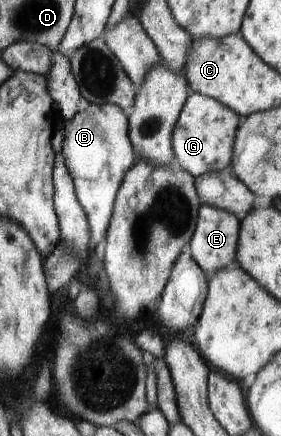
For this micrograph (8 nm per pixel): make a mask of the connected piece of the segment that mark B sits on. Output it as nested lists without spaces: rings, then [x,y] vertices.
[[[90,103],[85,110],[78,111],[63,127],[61,152],[74,182],[79,205],[87,218],[90,251],[95,250],[107,235],[120,183],[128,169],[137,161],[129,138],[127,116],[125,111],[112,103],[104,105]]]

